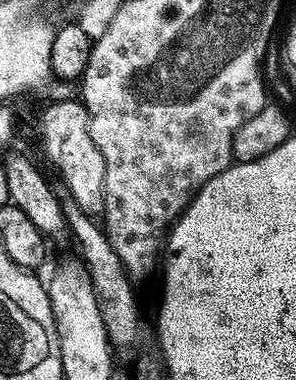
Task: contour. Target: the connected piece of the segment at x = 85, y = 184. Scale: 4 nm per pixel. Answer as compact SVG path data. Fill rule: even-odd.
M61 99L58 103L51 104L37 123L37 135L41 138L41 151L45 154L46 161L57 170L60 182L78 202L79 209L97 217L105 210L103 153L99 145L91 141L89 114L84 102L74 99Z

